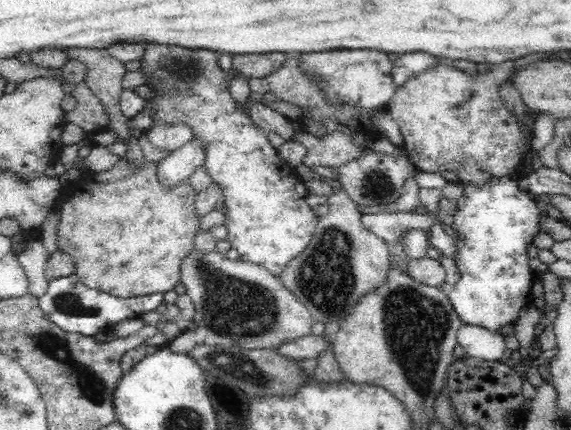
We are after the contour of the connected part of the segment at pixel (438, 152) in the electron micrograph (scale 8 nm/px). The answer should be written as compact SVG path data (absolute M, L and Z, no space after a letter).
M443 62L419 72L406 80L390 98L387 110L404 137L403 149L418 171L436 173L448 183L482 186L490 178L518 175L522 165L521 147L526 130L506 110L498 93L502 81L512 72L514 63L501 63L487 74L471 75Z

